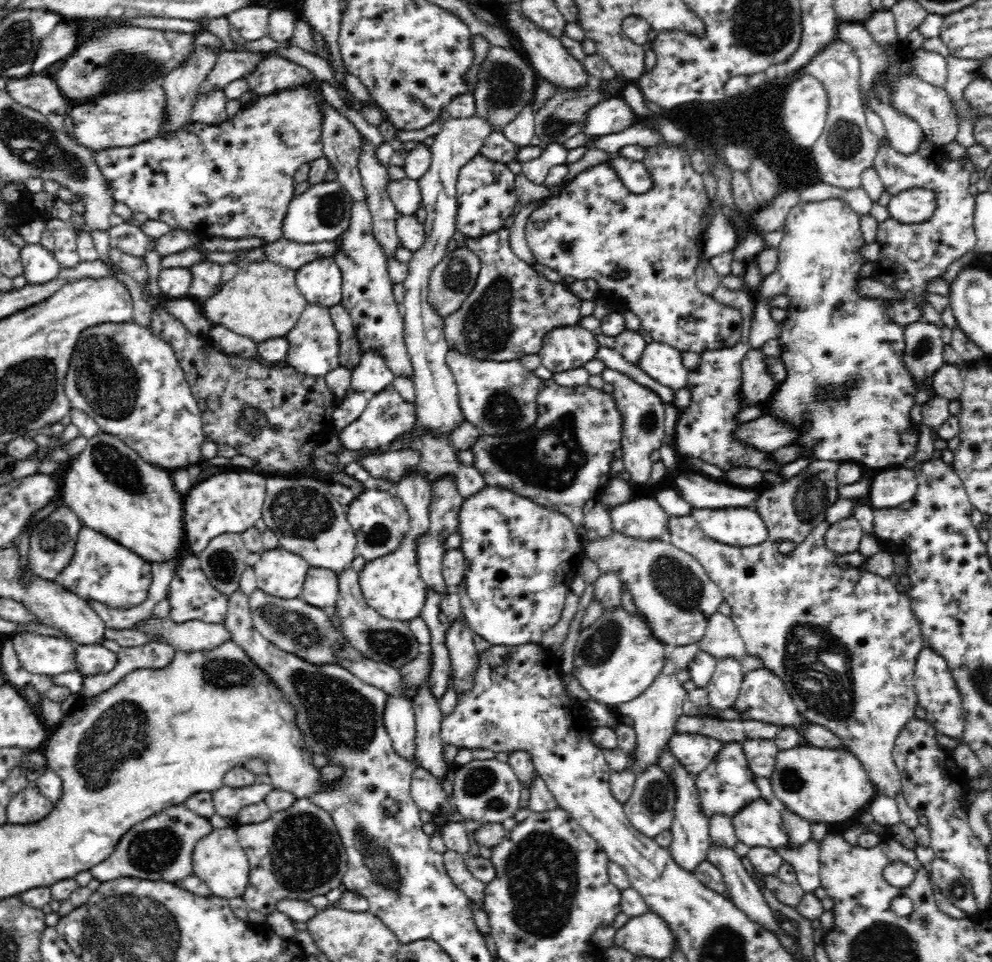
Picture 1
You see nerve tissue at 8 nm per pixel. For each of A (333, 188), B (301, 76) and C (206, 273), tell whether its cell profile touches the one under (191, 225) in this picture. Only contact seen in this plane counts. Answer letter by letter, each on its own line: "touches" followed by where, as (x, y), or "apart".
A: touches (285, 215)
B: touches (288, 87)
C: apart

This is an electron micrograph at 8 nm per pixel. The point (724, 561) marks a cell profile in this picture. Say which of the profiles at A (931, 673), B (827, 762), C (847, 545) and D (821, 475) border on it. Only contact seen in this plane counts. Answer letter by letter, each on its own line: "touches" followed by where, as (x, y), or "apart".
A: touches (914, 671)
B: touches (863, 767)
C: touches (825, 544)
D: touches (809, 533)

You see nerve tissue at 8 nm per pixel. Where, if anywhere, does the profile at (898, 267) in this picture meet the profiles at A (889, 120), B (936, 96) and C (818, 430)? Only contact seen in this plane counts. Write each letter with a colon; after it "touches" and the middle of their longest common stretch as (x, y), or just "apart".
A: touches (900, 151)
B: touches (935, 143)
C: touches (887, 314)

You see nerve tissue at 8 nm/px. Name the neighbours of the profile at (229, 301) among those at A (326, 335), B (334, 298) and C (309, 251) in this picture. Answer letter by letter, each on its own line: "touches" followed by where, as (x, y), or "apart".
A: touches (297, 320)
B: touches (299, 290)
C: touches (279, 265)

